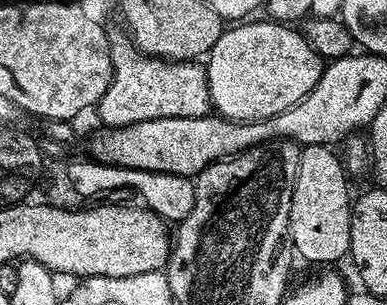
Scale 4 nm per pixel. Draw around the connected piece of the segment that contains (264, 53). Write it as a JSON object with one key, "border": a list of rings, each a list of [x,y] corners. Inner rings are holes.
{"border":[[[261,19],[227,27],[210,47],[205,61],[204,79],[209,103],[226,121],[265,122],[271,116],[279,116],[299,104],[322,77],[323,57],[306,41],[301,31],[279,24],[277,20]]]}

